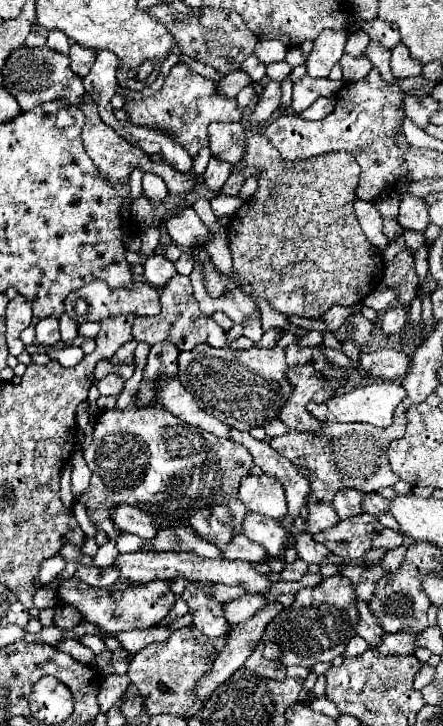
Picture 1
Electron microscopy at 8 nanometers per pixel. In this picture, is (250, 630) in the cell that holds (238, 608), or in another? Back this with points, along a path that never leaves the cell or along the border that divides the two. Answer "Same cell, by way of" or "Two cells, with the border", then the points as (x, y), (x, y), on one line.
Two cells, with the border (229, 626), (249, 620), (268, 602)

